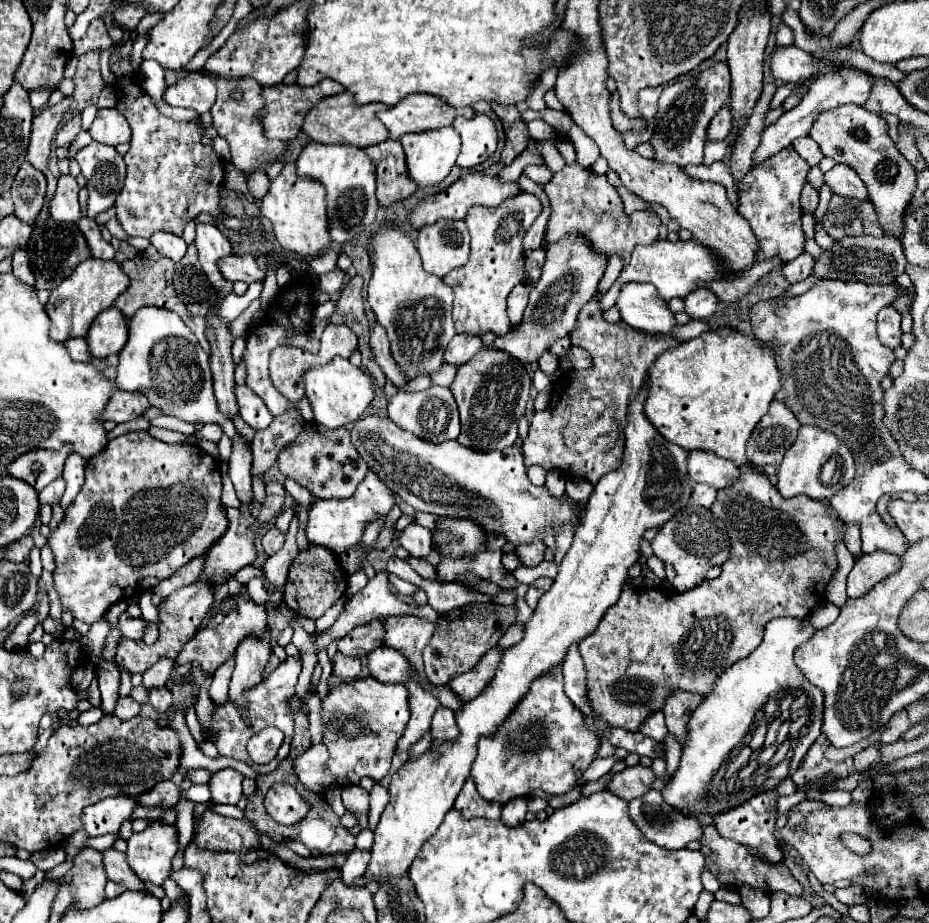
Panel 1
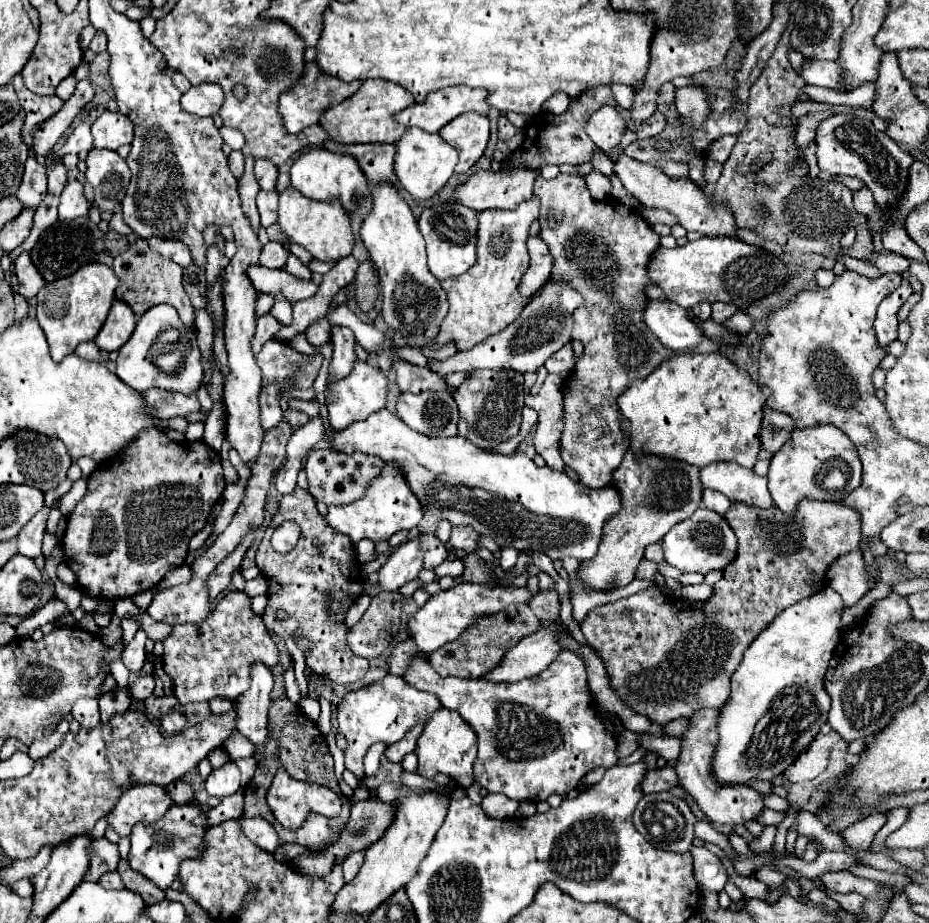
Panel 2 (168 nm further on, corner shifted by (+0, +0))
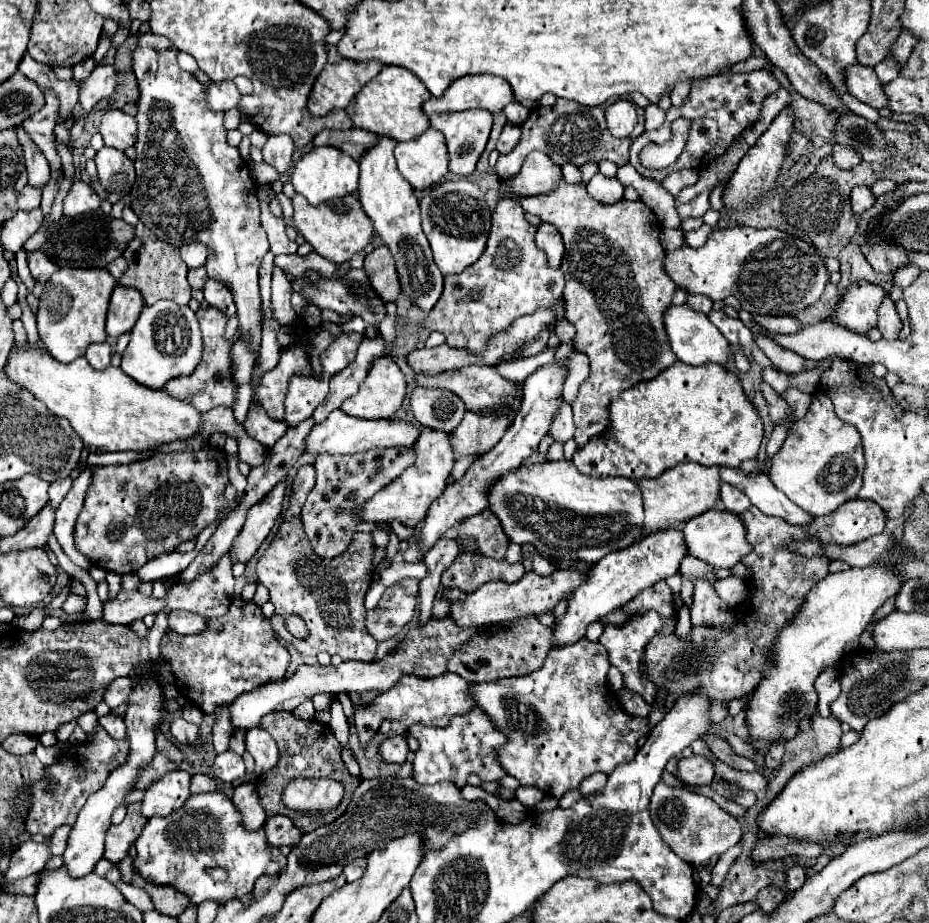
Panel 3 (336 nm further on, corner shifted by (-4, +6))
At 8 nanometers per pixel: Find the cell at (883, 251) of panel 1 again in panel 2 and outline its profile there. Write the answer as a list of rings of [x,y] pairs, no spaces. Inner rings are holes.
[[[884,251],[884,253],[874,253],[872,259],[870,259],[872,265],[876,265],[880,269],[880,273],[906,273],[908,267],[910,267],[910,261],[904,259],[902,255],[896,255],[896,253],[890,253],[890,251]]]

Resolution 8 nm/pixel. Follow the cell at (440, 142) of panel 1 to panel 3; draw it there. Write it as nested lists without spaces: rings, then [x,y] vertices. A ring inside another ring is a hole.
[[[432,127],[416,139],[396,143],[394,155],[402,177],[414,189],[428,189],[432,185],[438,185],[450,171],[446,139]]]

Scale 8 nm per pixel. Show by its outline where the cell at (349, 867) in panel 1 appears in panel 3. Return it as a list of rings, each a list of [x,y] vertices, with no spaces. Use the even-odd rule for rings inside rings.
[[[354,859],[350,861],[346,867],[343,867],[343,873],[346,876],[347,882],[354,882],[362,877],[366,869],[366,859]]]

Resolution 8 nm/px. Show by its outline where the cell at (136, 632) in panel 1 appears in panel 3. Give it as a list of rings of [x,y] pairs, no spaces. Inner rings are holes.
[[[170,611],[168,613],[168,627],[180,635],[194,635],[206,627],[206,617],[186,613],[186,611]]]

